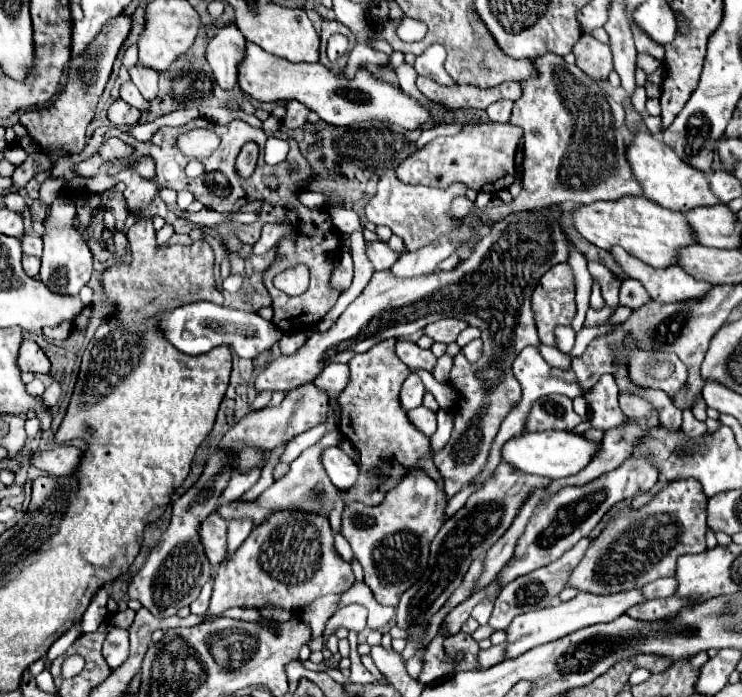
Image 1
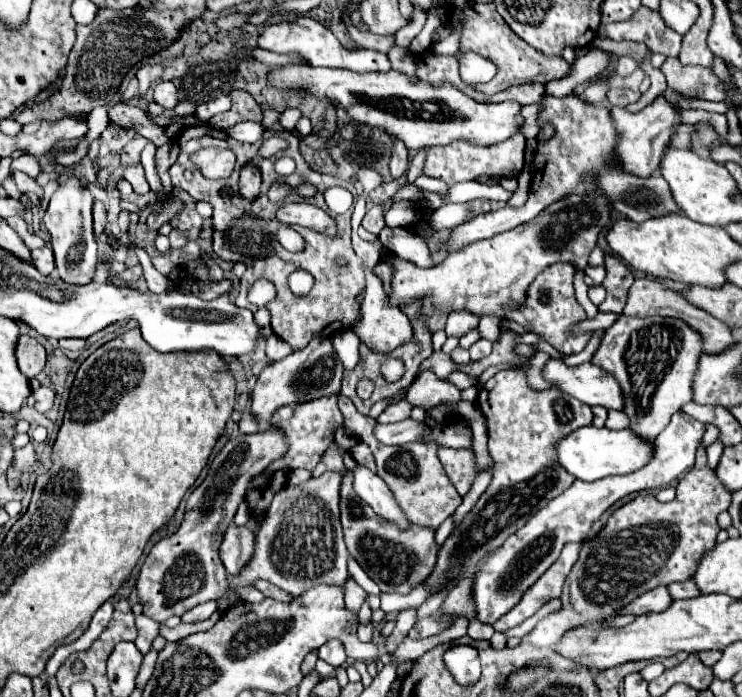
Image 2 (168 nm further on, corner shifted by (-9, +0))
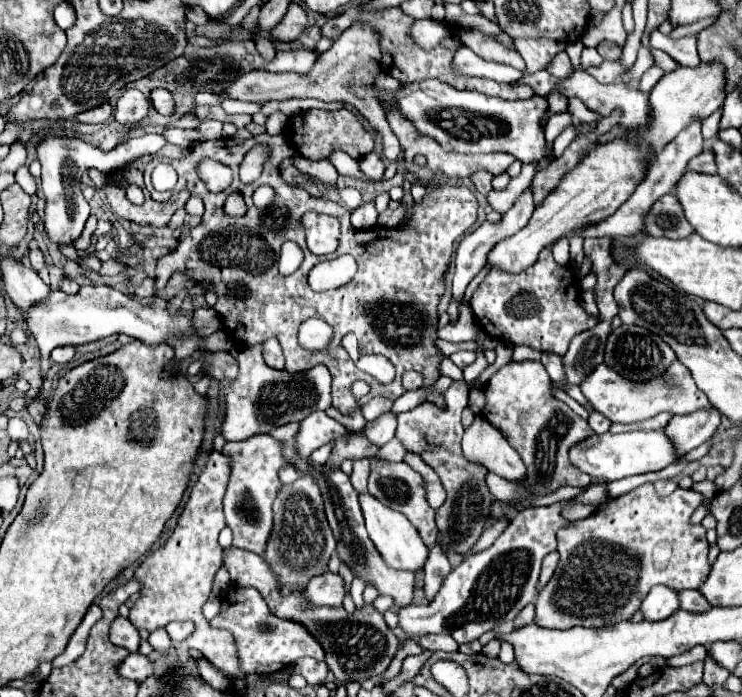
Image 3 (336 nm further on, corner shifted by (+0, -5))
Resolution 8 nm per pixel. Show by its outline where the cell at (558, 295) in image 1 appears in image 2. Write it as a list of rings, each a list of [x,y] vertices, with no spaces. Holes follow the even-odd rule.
[[[554,263],[554,265],[550,265],[530,285],[524,307],[520,311],[508,315],[512,321],[528,327],[530,331],[534,331],[538,335],[542,335],[548,343],[552,343],[558,351],[562,351],[566,355],[580,353],[588,343],[588,335],[582,335],[582,337],[570,337],[568,335],[568,329],[574,323],[586,319],[586,311],[582,309],[582,305],[574,297],[574,283],[572,283],[574,273],[576,273],[576,269],[570,263]]]

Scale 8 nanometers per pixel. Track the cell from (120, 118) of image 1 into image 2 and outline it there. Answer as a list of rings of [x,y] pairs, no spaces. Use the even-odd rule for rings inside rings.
[[[118,103],[110,107],[110,121],[126,131],[134,131],[150,139],[154,145],[162,146],[171,140],[165,134],[165,128],[159,127],[146,115],[144,109],[128,103]]]

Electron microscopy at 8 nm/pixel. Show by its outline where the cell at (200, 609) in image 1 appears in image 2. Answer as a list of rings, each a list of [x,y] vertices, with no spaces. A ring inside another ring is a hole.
[[[208,601],[208,603],[204,603],[204,605],[198,605],[198,607],[190,609],[190,611],[186,611],[186,613],[182,615],[182,621],[188,621],[188,623],[204,621],[204,619],[208,619],[216,609],[218,609],[218,601]]]

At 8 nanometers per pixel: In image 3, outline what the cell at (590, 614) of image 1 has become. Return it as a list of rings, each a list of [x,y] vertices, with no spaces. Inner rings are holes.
[[[653,586],[641,604],[641,612],[645,614],[645,620],[651,620],[651,622],[665,620],[675,610],[679,610],[677,590],[667,586]]]

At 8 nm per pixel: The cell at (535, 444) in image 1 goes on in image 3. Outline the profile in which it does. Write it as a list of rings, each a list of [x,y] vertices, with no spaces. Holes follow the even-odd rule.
[[[663,430],[657,432],[627,432],[627,434],[595,434],[579,444],[575,444],[569,452],[573,466],[581,472],[589,474],[591,478],[607,478],[607,480],[621,480],[633,474],[647,474],[659,472],[669,464],[679,462],[683,456],[673,448],[673,442],[665,436]]]

